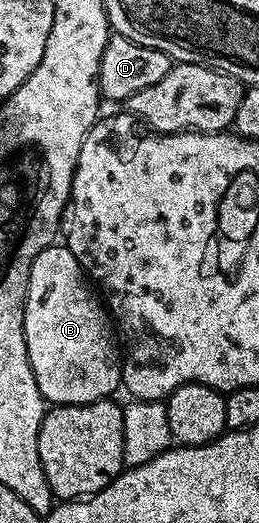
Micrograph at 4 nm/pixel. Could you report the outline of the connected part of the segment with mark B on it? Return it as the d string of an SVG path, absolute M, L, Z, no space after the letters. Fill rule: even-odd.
M53 242L48 247L43 248L38 254L38 258L34 258L34 262L30 266L30 278L28 279L28 293L24 299L24 337L26 338L26 350L30 358L30 366L34 370L34 382L38 382L38 390L43 394L45 401L49 405L59 406L62 404L93 404L95 400L107 400L113 395L115 388L119 389L122 384L122 348L116 345L117 333L114 331L113 321L110 319L110 313L102 303L101 297L94 291L93 285L90 283L89 277L86 275L84 268L78 262L78 258L74 258L74 254L70 254L67 246L60 242Z

